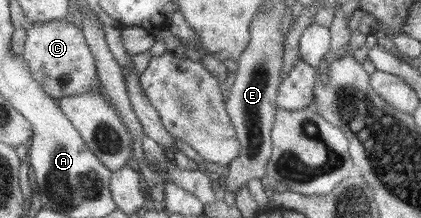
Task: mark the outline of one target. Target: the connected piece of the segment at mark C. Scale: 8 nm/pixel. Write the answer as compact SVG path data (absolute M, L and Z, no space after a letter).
M67 20L37 23L27 30L22 52L33 79L54 100L89 92L104 94L90 47L84 34Z

